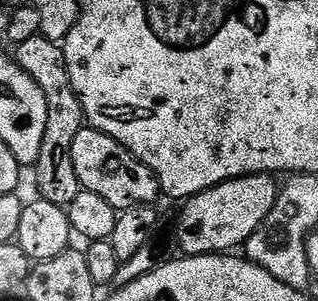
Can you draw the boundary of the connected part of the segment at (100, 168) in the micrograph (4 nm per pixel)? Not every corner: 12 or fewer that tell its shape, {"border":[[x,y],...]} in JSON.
{"border":[[112,136],[72,144],[78,183],[119,212],[160,198],[156,176]]}

